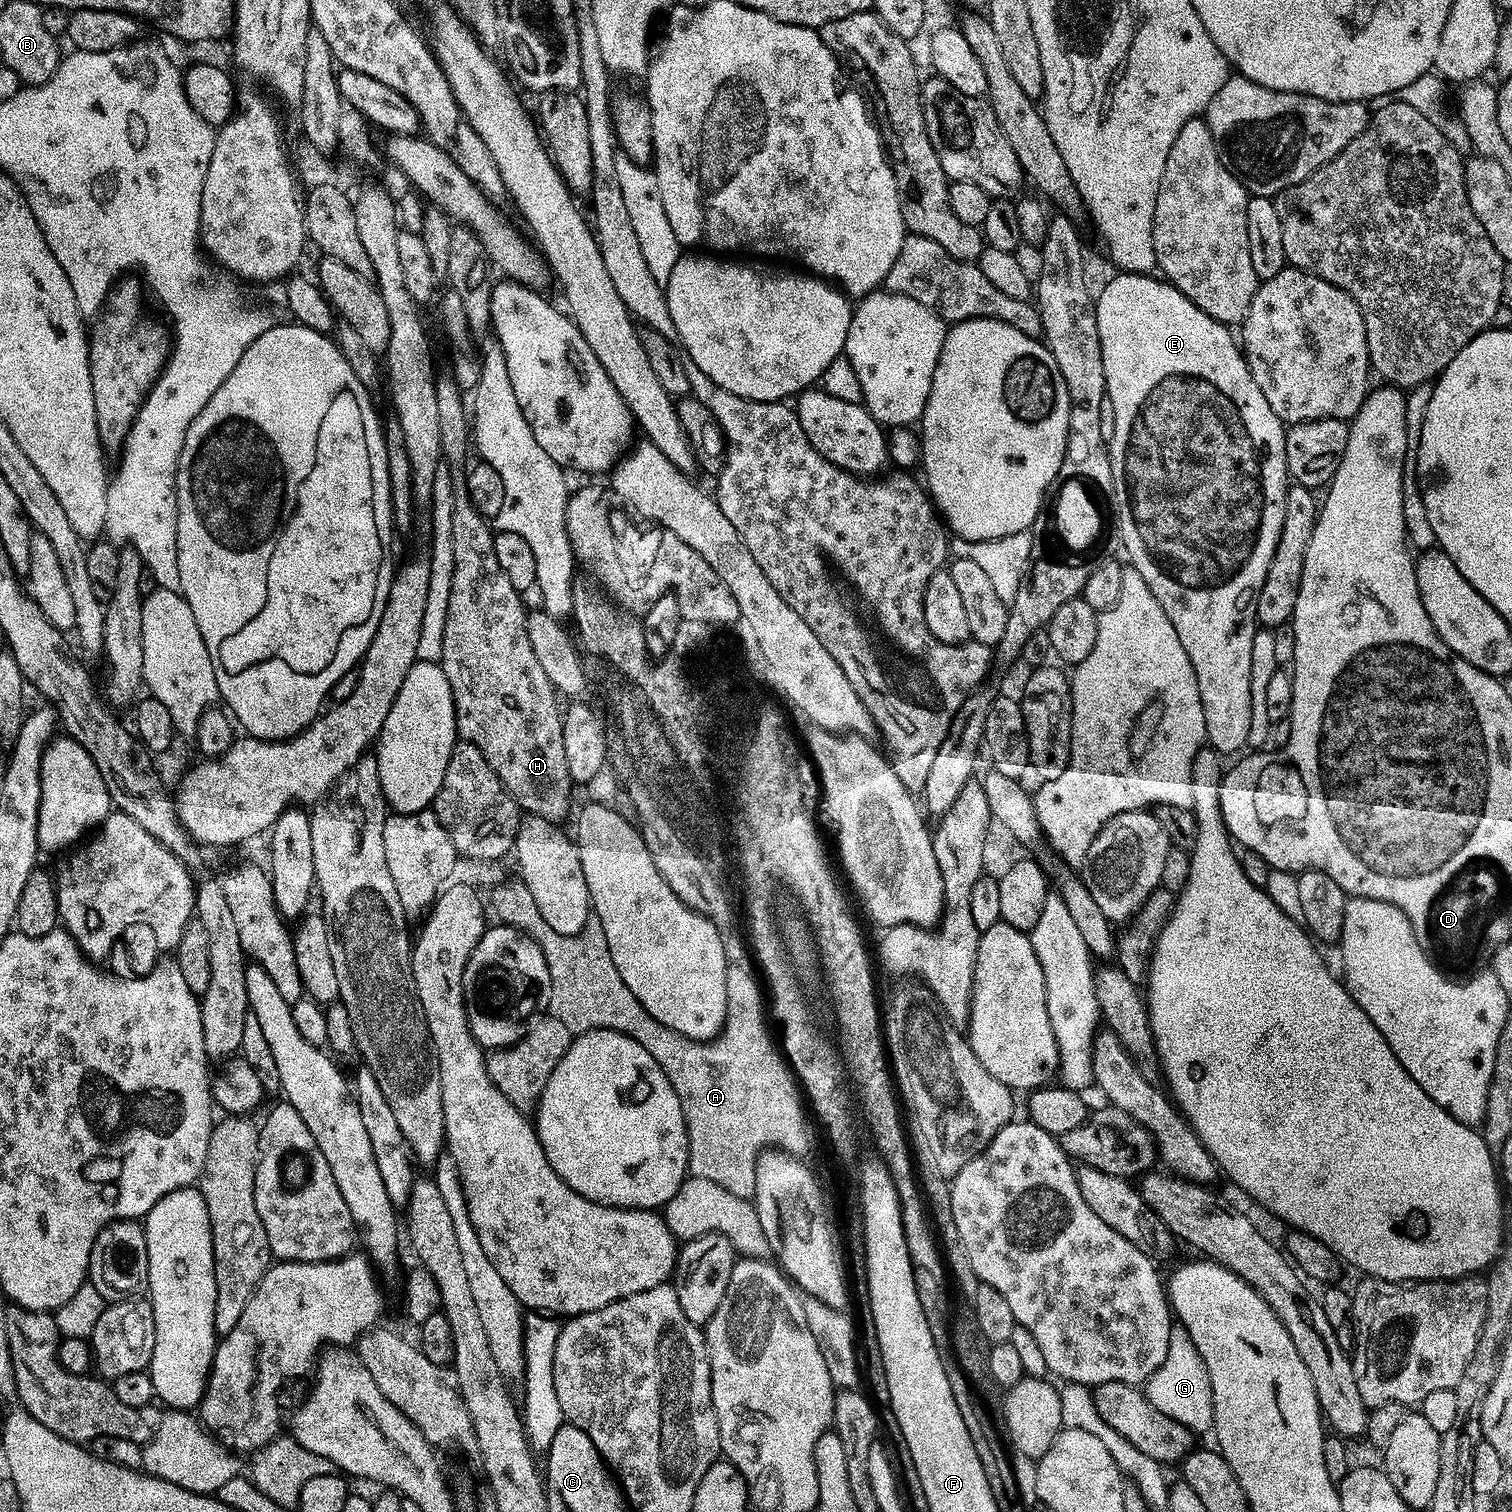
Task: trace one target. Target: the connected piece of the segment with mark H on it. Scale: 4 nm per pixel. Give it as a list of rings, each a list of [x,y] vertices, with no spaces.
[[[467,479],[455,481],[454,516],[452,520],[454,546],[453,588],[450,610],[446,618],[446,642],[440,664],[450,682],[456,703],[456,731],[465,744],[473,744],[490,762],[494,774],[515,798],[521,813],[543,820],[564,822],[572,808],[574,781],[566,762],[564,716],[558,693],[553,688],[542,662],[534,658],[528,633],[529,609],[524,608],[521,593],[514,590],[502,566],[498,566],[496,538],[491,523],[468,497]]]

